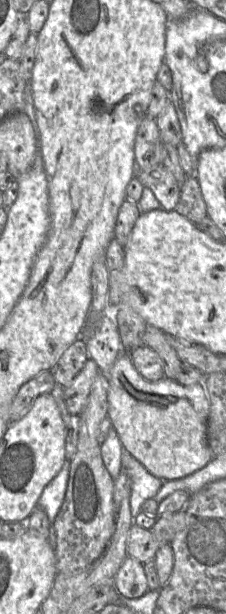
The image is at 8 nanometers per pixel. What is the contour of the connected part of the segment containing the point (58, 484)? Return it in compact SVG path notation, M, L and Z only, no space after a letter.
M65 460L58 474L44 488L37 506L45 511L49 521L48 541L51 547L56 548L56 532L54 522L63 504L70 471L70 461Z

